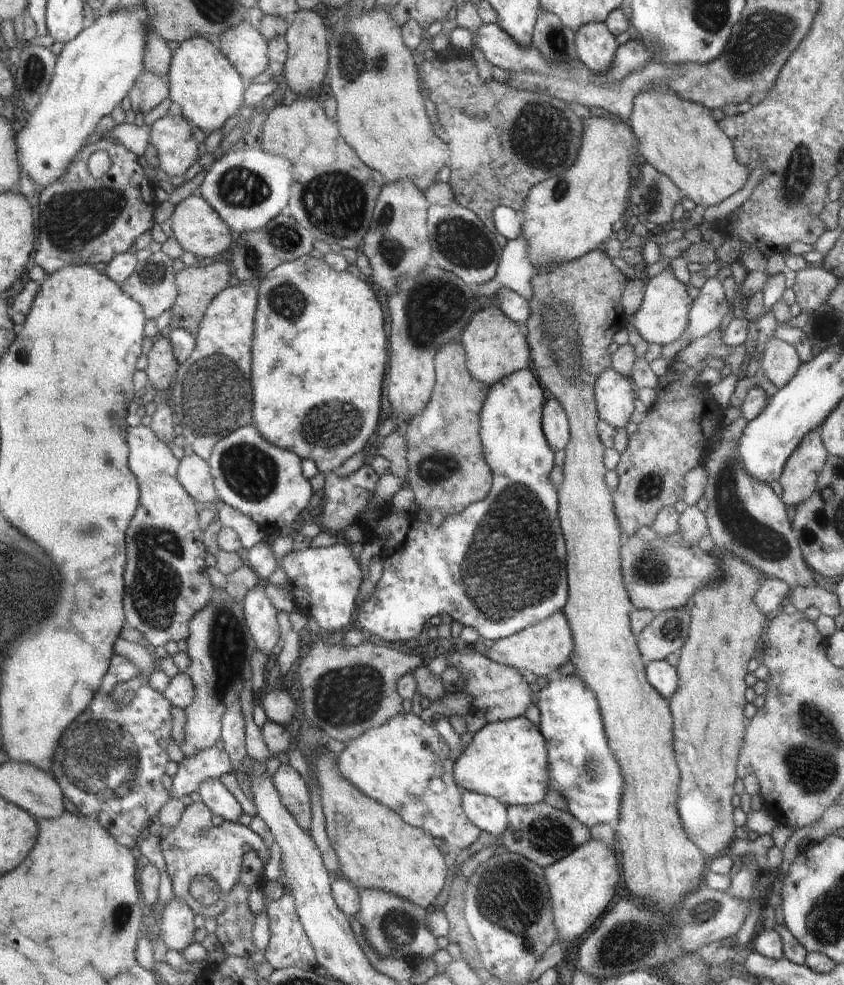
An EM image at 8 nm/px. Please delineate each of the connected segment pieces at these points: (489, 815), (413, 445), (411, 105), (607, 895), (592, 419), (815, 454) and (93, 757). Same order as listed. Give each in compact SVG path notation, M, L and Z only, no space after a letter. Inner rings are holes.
M470 790L462 792L462 810L470 822L481 832L488 832L497 838L505 833L509 827L508 806L500 803L496 798L491 798Z
M460 341L446 342L438 352L438 386L430 406L407 420L402 432L407 444L408 473L405 486L412 489L418 510L437 509L445 518L482 500L492 487L492 470L484 460L478 428L488 387L469 374L465 348Z
M319 3L314 11L331 18L327 85L328 94L337 103L335 118L338 126L342 126L342 136L388 184L412 180L424 194L434 186L436 172L451 161L451 148L432 132L418 86L414 58L402 42L398 24L392 22L386 10L373 9L345 18L343 12L328 13Z
M590 839L576 850L567 854L555 864L546 866L545 877L549 884L554 926L558 930L558 940L567 946L576 936L588 932L588 928L602 916L616 894L616 884L620 882L618 860L610 846L600 840Z
M603 248L570 262L552 264L552 268L548 266L548 270L535 272L530 280L532 298L528 301L533 308L533 315L526 322L526 329L530 350L534 354L535 374L538 374L542 386L546 386L565 408L571 429L570 443L565 449L564 482L558 490L562 508L562 530L566 530L566 542L570 542L570 602L566 602L564 608L564 616L574 637L573 654L569 661L575 665L575 673L580 676L580 680L584 681L597 698L610 750L613 750L614 758L617 758L618 766L621 766L624 780L621 804L624 806L621 806L615 836L622 860L622 872L626 866L626 895L650 908L650 912L652 908L658 908L658 912L670 918L674 906L678 906L682 898L699 888L707 858L684 832L676 810L680 772L672 750L672 712L648 680L646 661L641 655L640 644L637 643L637 636L633 634L630 623L630 614L635 607L629 599L622 578L622 532L618 526L618 518L614 516L614 500L608 492L608 486L604 484L604 446L596 432L596 422L599 421L597 406L594 406L594 384L597 384L598 376L604 370L612 367L610 346L614 346L614 338L618 338L618 334L627 329L626 310L622 309L620 300L630 280L631 278L622 273L622 266L618 266L614 258L605 254Z
M821 428L806 434L801 445L789 458L782 478L778 478L784 491L781 500L789 512L808 500L814 490L817 490L818 478L828 460L828 450L822 442Z
M114 654L97 698L86 712L82 712L82 718L70 726L66 736L62 736L52 766L52 774L62 786L63 793L79 812L98 820L124 846L138 842L146 822L158 816L160 808L170 800L162 786L162 776L166 774L170 758L168 752L158 746L158 740L164 738L170 742L172 704L165 695L144 682L128 706L120 706L112 700L116 684L140 679L140 676L142 670L134 662Z

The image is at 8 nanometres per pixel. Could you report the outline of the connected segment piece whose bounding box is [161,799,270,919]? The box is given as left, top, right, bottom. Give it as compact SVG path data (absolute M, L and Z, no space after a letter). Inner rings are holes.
M196 799L195 803L190 806L186 806L179 822L169 831L161 836L162 855L166 873L172 879L174 894L186 900L186 904L192 908L194 915L202 914L206 919L217 919L226 910L226 902L221 896L226 896L230 890L234 889L234 886L237 886L238 876L242 872L240 864L242 864L242 854L244 854L246 844L252 846L252 850L260 856L263 862L266 863L270 858L269 850L260 836L240 823L219 821L214 812L199 799ZM202 831L206 831L206 835L202 835ZM200 874L212 878L220 889L219 899L210 906L202 905L189 891L192 879Z

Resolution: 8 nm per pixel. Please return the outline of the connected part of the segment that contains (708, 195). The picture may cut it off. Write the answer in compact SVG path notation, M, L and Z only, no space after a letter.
M658 86L654 90L646 90L646 94L640 92L634 98L629 122L634 130L636 142L640 142L643 161L649 163L657 172L666 174L676 184L682 197L690 199L696 206L700 205L707 209L719 205L746 182L748 168L744 164L738 164L733 140L722 132L709 108L689 100L682 100L672 90Z

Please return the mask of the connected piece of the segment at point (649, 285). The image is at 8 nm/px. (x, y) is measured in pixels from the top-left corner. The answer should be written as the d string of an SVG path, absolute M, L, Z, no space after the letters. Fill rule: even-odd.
M666 266L660 274L647 276L645 282L645 296L640 309L634 314L632 325L640 336L648 343L656 343L661 346L673 343L683 337L688 328L688 316L692 308L692 298L686 292L684 284L676 280L674 272L670 266Z

